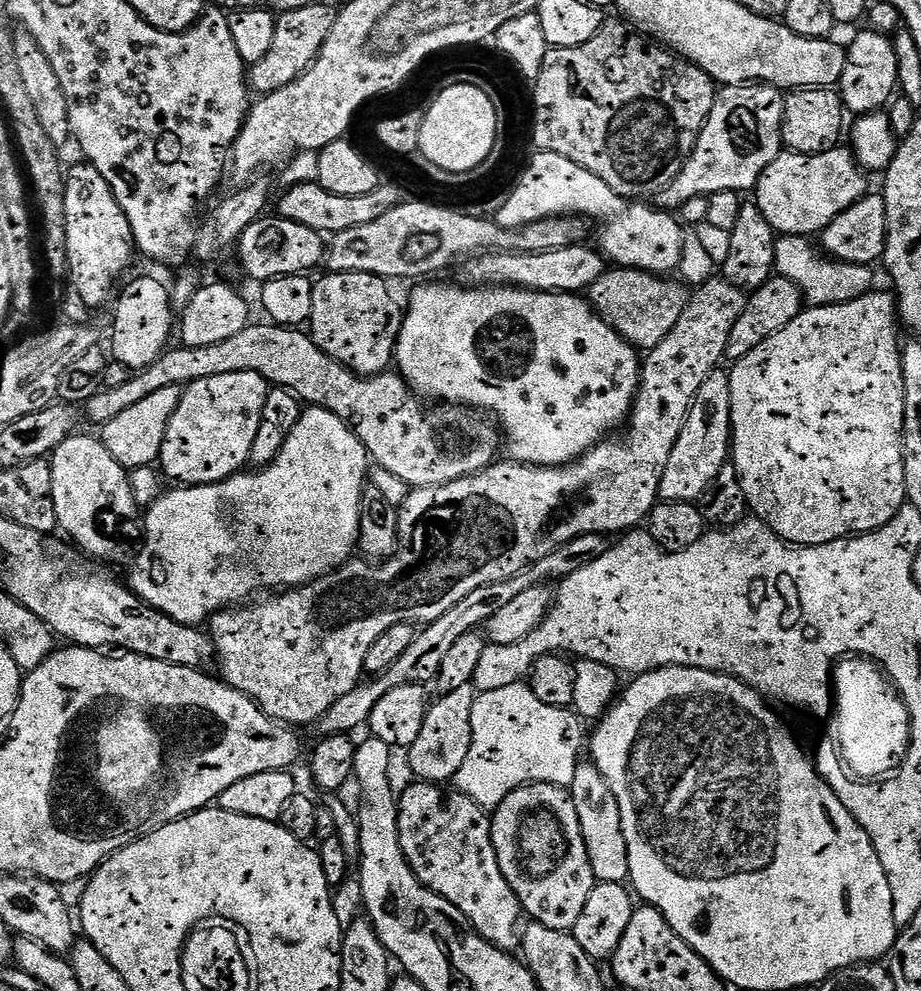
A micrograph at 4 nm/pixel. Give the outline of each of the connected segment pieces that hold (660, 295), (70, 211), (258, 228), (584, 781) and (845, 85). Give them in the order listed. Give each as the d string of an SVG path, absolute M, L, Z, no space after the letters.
M612 266L604 271L598 282L592 284L586 296L597 315L606 321L621 339L637 350L651 350L658 346L658 342L662 342L662 338L666 338L666 334L670 334L670 330L674 330L674 326L678 326L678 318L682 318L690 299L689 289L679 279L670 279L674 278L665 278L663 275L638 268Z
M81 162L69 171L64 186L66 206L66 246L68 247L67 271L72 272L71 285L82 294L83 301L93 310L99 310L108 299L113 299L112 291L121 283L120 275L138 256L136 239L130 226L130 218L118 206L114 190L102 174L92 164Z
M261 218L252 223L242 234L238 245L240 264L252 280L263 282L279 276L298 276L311 273L325 263L326 240L321 233L310 230L293 220Z
M585 762L576 768L570 783L574 810L578 810L578 826L582 826L582 838L586 842L586 854L590 858L590 870L594 870L601 884L624 884L628 880L630 858L626 850L626 834L622 830L622 814L618 810L618 798L610 790L610 782L596 768Z
M865 30L847 45L845 70L842 72L838 91L844 107L849 113L856 112L857 117L867 116L869 112L879 112L889 107L890 101L897 95L898 54L891 35Z

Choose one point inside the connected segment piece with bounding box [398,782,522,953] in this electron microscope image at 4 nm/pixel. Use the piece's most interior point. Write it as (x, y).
(447, 838)

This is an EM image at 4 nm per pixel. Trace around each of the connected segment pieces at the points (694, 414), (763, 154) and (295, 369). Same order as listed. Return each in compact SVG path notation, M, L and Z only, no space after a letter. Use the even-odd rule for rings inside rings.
M717 370L708 375L706 382L702 382L702 390L698 390L682 426L682 434L678 434L678 442L674 442L666 474L662 474L660 500L699 501L714 478L718 478L722 466L729 463L731 447L730 378L727 371Z
M768 83L739 84L736 87L721 87L714 106L710 110L710 118L700 131L698 142L684 164L684 169L670 182L670 186L659 193L658 204L661 209L679 210L683 204L699 196L710 197L719 192L747 193L755 189L760 175L779 156L784 143L782 122L784 121L785 93Z
M271 322L256 323L249 323L246 330L241 330L239 334L234 334L234 338L226 338L226 342L218 342L215 346L169 347L164 355L160 356L158 362L137 371L129 380L122 382L122 386L109 387L107 390L94 394L94 398L90 398L86 405L87 423L89 420L92 424L103 426L114 422L114 418L118 418L122 410L142 402L142 398L150 398L150 394L156 393L157 390L166 390L166 386L178 386L183 389L202 378L214 378L218 374L253 372L268 381L269 385L289 388L305 405L324 408L330 414L343 418L360 439L364 449L368 451L371 463L376 468L392 472L402 482L408 484L410 489L433 488L439 484L449 484L463 476L474 476L483 468L497 463L496 451L499 448L501 451L502 448L502 432L491 415L474 408L447 402L424 409L425 401L413 392L403 376L395 371L382 372L379 376L360 376L325 354L313 342L307 331L300 328L285 328Z

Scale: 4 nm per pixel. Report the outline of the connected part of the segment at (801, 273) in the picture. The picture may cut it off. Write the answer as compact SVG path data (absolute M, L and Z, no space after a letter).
M780 236L776 242L776 258L779 275L794 282L803 292L811 307L821 308L831 304L845 304L862 298L873 291L876 276L866 264L851 264L829 258L819 247L812 245L807 236Z

